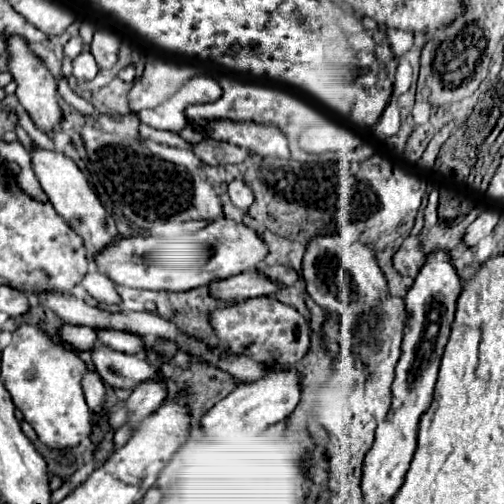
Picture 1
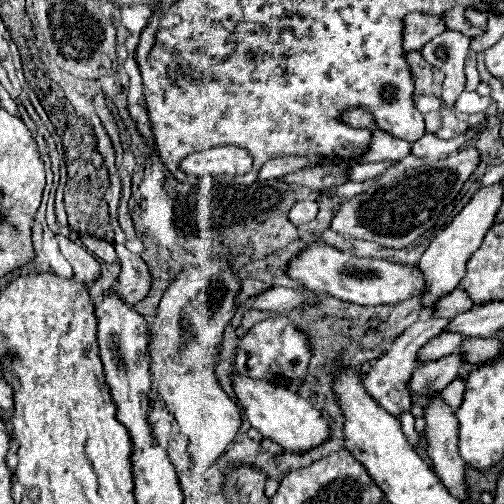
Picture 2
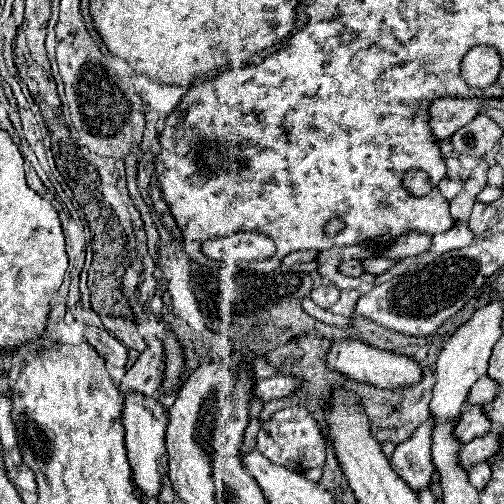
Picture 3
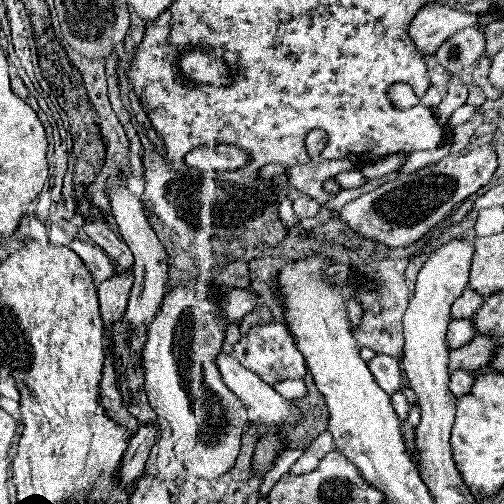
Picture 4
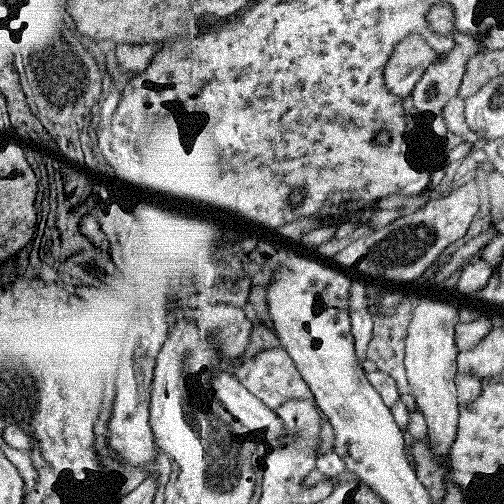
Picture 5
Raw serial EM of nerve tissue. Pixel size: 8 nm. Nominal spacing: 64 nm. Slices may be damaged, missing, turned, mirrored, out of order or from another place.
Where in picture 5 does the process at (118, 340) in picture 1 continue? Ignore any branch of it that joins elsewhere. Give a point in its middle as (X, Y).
(468, 335)

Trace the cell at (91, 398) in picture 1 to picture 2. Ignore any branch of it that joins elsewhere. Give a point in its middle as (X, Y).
(454, 394)

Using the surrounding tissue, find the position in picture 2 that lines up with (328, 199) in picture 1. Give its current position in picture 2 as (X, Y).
(219, 217)

